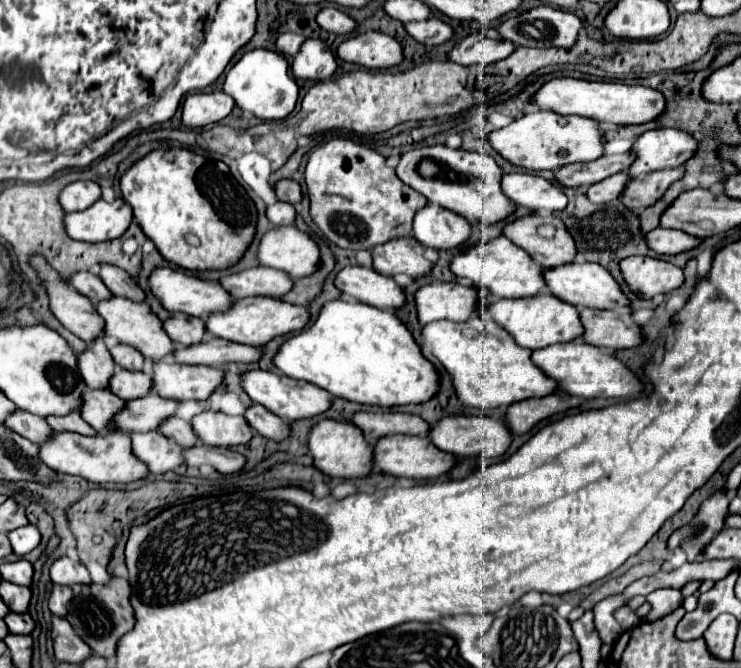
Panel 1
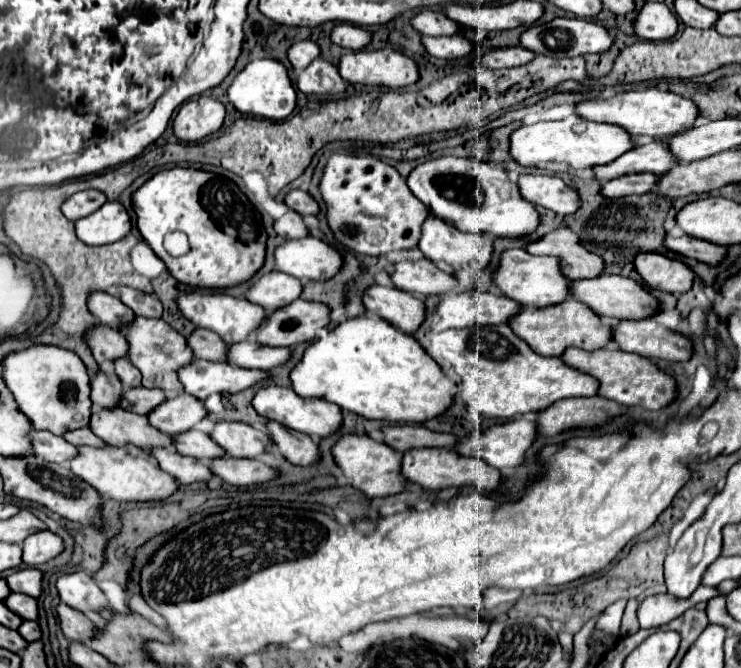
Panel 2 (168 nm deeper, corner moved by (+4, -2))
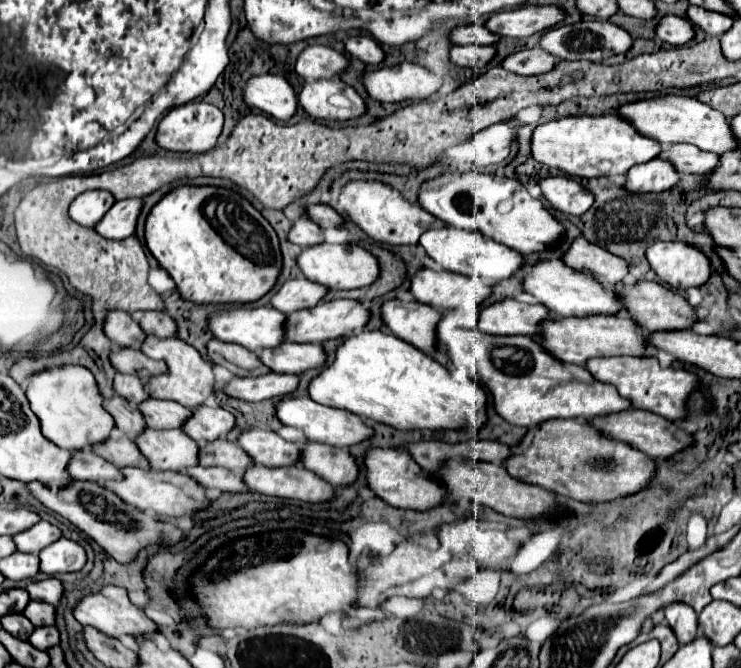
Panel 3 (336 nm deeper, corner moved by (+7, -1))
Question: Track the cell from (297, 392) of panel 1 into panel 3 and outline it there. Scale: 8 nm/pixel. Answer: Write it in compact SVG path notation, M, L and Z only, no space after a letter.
M285 396L275 404L275 412L277 412L277 418L283 424L303 430L307 440L323 442L323 444L329 444L329 446L351 446L351 444L357 444L357 442L361 442L361 440L365 440L373 434L373 430L369 426L365 426L359 420L359 416L353 416L351 412L345 412L345 410L339 410L339 408L317 404L315 400L311 400L307 396L305 398Z

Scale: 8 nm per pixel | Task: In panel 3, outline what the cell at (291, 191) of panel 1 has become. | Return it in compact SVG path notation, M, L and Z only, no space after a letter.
M309 204L305 214L321 228L335 228L335 226L341 226L343 218L327 204Z

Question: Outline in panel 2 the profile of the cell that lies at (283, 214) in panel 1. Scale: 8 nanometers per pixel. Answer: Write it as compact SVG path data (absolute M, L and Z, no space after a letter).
M296 211L286 213L284 217L276 219L274 229L278 235L282 235L284 239L300 239L300 237L308 237L308 227L302 221L302 215L298 215Z

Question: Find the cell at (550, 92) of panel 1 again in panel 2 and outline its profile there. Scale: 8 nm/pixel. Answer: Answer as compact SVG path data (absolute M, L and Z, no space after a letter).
M656 87L644 89L644 91L626 91L618 93L606 101L582 101L576 105L578 115L592 121L604 121L604 123L616 123L624 127L632 135L648 135L654 139L668 139L678 135L684 129L692 129L698 119L698 107L676 93L660 91Z

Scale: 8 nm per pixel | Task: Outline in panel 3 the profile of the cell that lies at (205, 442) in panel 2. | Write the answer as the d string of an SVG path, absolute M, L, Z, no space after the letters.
M219 438L199 448L199 464L201 466L223 466L229 470L243 472L251 464L251 460L235 442Z

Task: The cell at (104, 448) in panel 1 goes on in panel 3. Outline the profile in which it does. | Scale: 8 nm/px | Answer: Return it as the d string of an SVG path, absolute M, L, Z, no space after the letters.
M125 466L119 468L123 478L121 480L113 480L113 482L103 482L101 486L107 490L113 490L113 494L117 494L123 502L127 502L129 506L135 506L143 512L153 512L159 516L185 516L191 514L195 510L207 508L209 506L209 498L205 496L203 488L189 478L185 472L171 472L171 470L141 470L137 466Z

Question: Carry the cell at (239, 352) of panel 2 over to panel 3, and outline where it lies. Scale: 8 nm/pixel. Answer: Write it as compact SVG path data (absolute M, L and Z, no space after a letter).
M283 342L275 348L263 348L257 352L257 356L261 356L261 362L265 362L265 366L269 366L273 372L285 374L301 374L325 362L325 352L321 346L295 342Z

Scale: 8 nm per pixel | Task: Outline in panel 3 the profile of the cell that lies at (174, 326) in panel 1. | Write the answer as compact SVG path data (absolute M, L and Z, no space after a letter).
M211 338L207 344L207 352L209 352L209 360L213 364L225 366L227 370L231 370L237 376L259 376L259 374L269 372L269 368L265 364L261 364L261 360L257 358L255 352L251 352L239 344L229 344L229 342Z

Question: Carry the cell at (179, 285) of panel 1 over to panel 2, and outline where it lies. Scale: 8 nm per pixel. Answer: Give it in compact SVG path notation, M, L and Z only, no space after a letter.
M196 291L196 293L190 293L190 295L180 295L180 311L184 311L184 315L188 315L188 319L196 327L210 329L210 331L218 333L228 345L250 339L250 335L256 333L266 321L266 311L260 305L254 305L248 299L230 297L226 293Z

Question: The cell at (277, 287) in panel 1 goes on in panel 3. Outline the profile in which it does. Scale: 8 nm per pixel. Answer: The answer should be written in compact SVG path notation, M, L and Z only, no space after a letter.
M293 278L285 280L285 284L281 284L281 288L271 296L271 306L281 310L283 314L289 314L293 310L315 306L323 300L325 294L325 286L309 282L307 278Z

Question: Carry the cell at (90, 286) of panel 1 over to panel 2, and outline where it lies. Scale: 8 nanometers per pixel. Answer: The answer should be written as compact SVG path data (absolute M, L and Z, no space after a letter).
M92 293L88 297L88 307L92 309L92 315L100 325L108 325L112 329L120 329L122 323L134 319L130 307L126 307L118 297L112 297L108 293Z

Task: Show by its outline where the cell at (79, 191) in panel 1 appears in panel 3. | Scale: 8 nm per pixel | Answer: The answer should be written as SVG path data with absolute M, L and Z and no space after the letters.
M91 190L91 192L83 192L79 194L71 206L69 206L69 216L87 228L93 228L101 216L105 216L105 212L113 206L115 198L105 192L105 190Z

